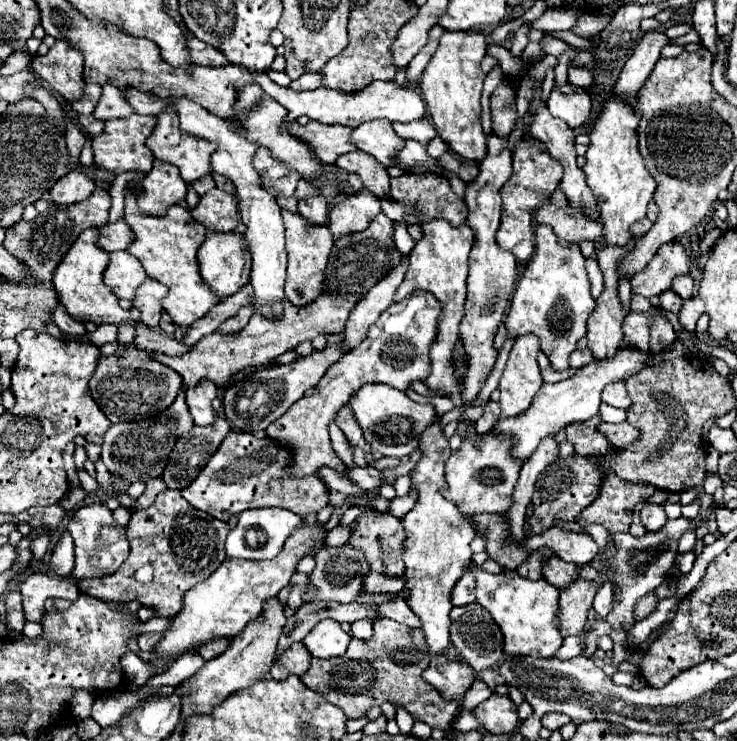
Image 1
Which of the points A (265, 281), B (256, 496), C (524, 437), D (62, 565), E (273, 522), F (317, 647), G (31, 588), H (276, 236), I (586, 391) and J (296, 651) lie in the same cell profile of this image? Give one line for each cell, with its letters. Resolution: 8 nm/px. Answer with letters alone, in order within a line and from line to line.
A H
B
C I
D
E
F
G
J

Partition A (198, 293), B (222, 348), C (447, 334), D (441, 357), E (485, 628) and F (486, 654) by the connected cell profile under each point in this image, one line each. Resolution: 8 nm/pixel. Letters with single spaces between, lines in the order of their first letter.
A
B
C D
E F

